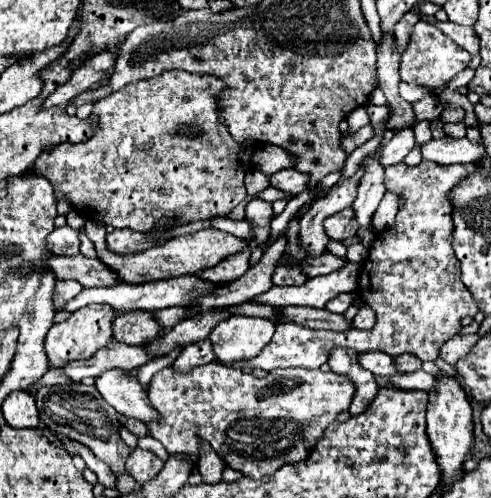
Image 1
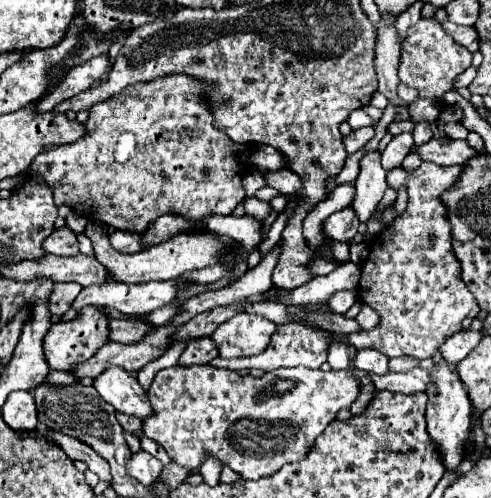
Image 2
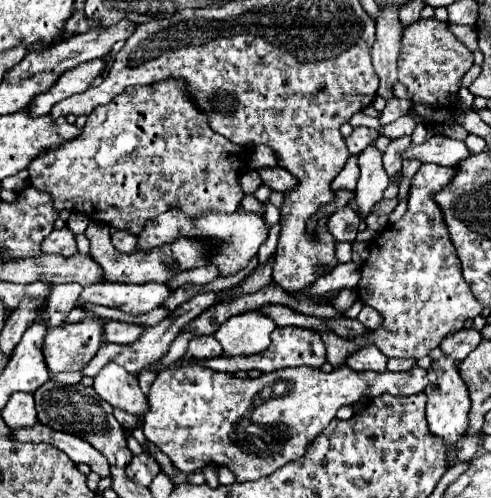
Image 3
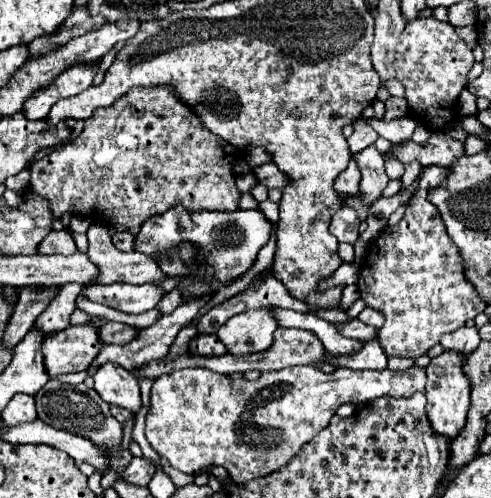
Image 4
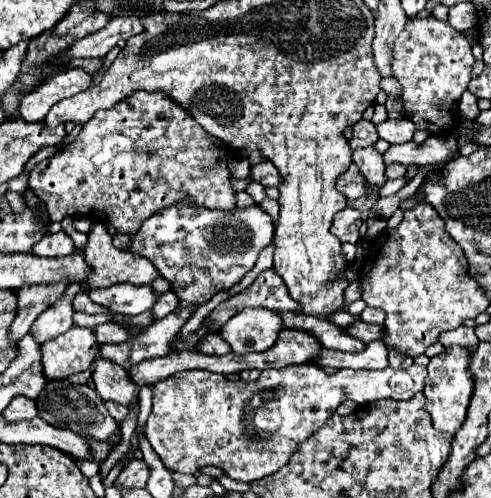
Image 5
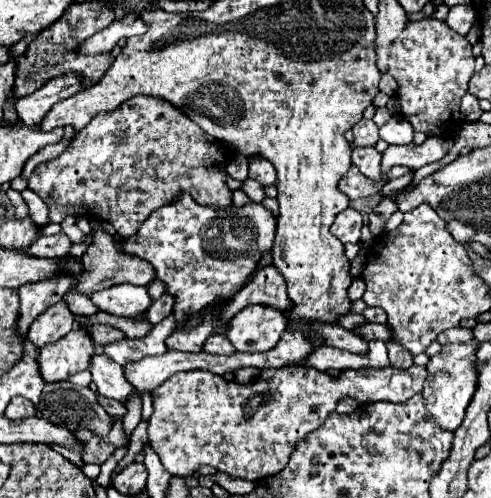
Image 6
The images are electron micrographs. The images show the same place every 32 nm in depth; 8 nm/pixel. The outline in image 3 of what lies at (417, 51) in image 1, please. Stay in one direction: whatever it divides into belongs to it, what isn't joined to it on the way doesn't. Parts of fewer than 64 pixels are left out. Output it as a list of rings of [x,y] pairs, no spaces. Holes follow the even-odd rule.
[[[420,18],[402,34],[398,54],[398,80],[408,88],[408,96],[414,104],[426,104],[434,110],[448,108],[450,96],[458,94],[462,76],[470,70],[472,64],[472,52],[450,32],[446,22],[438,22],[436,18]]]

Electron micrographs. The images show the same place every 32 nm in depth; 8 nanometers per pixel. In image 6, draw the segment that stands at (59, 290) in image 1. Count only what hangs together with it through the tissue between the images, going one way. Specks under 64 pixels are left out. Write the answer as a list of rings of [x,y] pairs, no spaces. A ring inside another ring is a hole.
[[[58,302],[52,308],[48,308],[48,312],[42,312],[30,324],[24,338],[28,342],[32,342],[36,348],[42,348],[46,344],[58,342],[70,330],[74,330],[74,316],[70,314],[70,310],[66,308],[64,302]]]

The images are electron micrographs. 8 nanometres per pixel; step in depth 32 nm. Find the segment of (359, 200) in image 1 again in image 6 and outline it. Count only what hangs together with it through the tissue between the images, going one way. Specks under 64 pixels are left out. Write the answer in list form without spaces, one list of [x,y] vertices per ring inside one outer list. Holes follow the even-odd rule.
[[[354,148],[352,150],[352,164],[368,178],[372,180],[380,180],[382,172],[380,172],[380,152],[376,148]]]

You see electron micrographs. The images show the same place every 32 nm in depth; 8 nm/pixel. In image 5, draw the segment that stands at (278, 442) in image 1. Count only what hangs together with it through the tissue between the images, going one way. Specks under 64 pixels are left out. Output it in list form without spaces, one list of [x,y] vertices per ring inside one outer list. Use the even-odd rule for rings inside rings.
[[[300,364],[280,370],[264,370],[254,382],[226,378],[208,370],[184,370],[152,388],[154,408],[146,422],[146,438],[170,472],[196,474],[204,466],[216,466],[234,480],[254,482],[286,466],[292,452],[296,452],[296,446],[308,440],[312,432],[320,430],[340,402],[354,400],[358,404],[368,404],[384,398],[410,400],[416,392],[422,392],[424,380],[426,368],[416,364],[408,370],[394,370],[388,366],[384,370],[338,370],[336,374],[326,374],[314,364]]]

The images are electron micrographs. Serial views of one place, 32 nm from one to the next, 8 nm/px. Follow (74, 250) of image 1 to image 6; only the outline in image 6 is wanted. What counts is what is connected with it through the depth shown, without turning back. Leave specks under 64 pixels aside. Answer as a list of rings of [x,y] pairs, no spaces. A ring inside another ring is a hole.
[[[58,232],[54,236],[38,236],[28,248],[22,250],[22,254],[36,258],[62,258],[68,254],[70,246],[70,238],[64,232]]]

